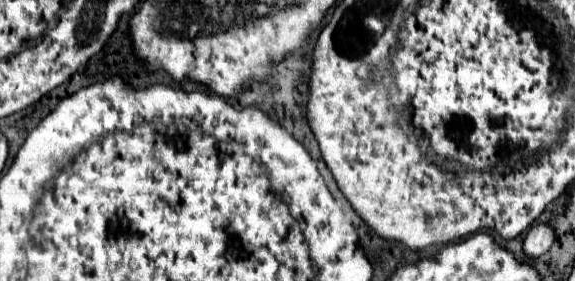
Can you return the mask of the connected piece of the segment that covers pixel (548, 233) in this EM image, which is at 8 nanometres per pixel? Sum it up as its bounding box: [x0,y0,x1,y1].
[523,223,555,257]

